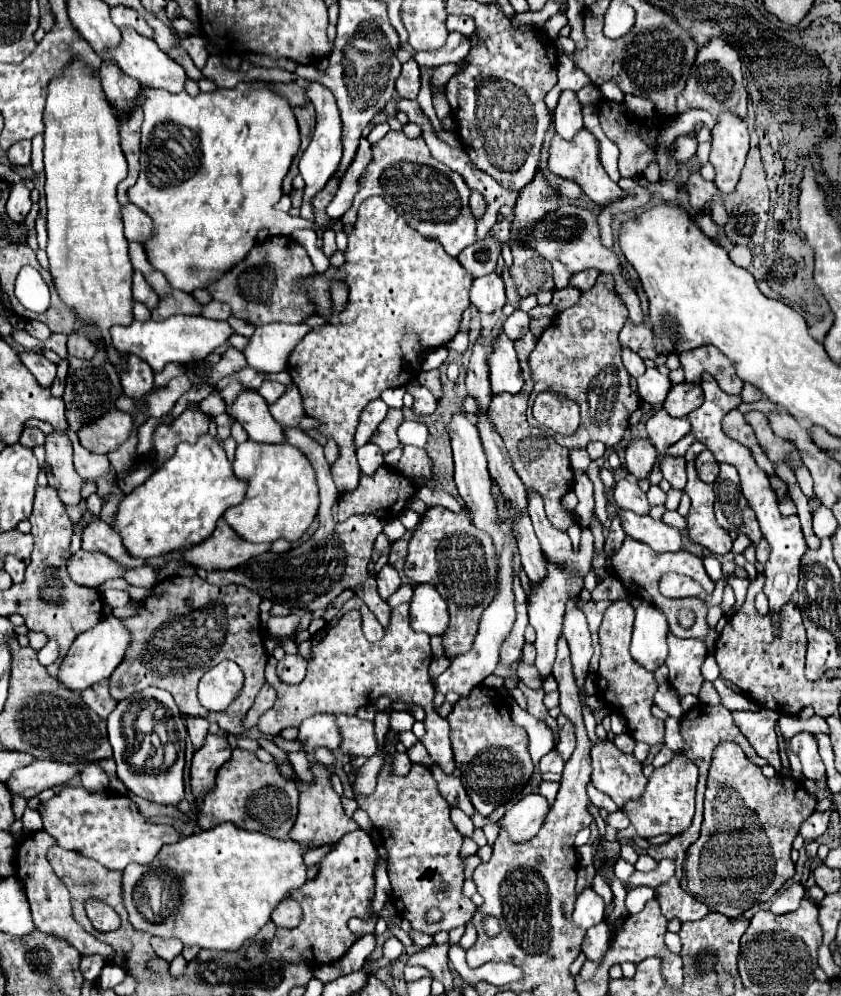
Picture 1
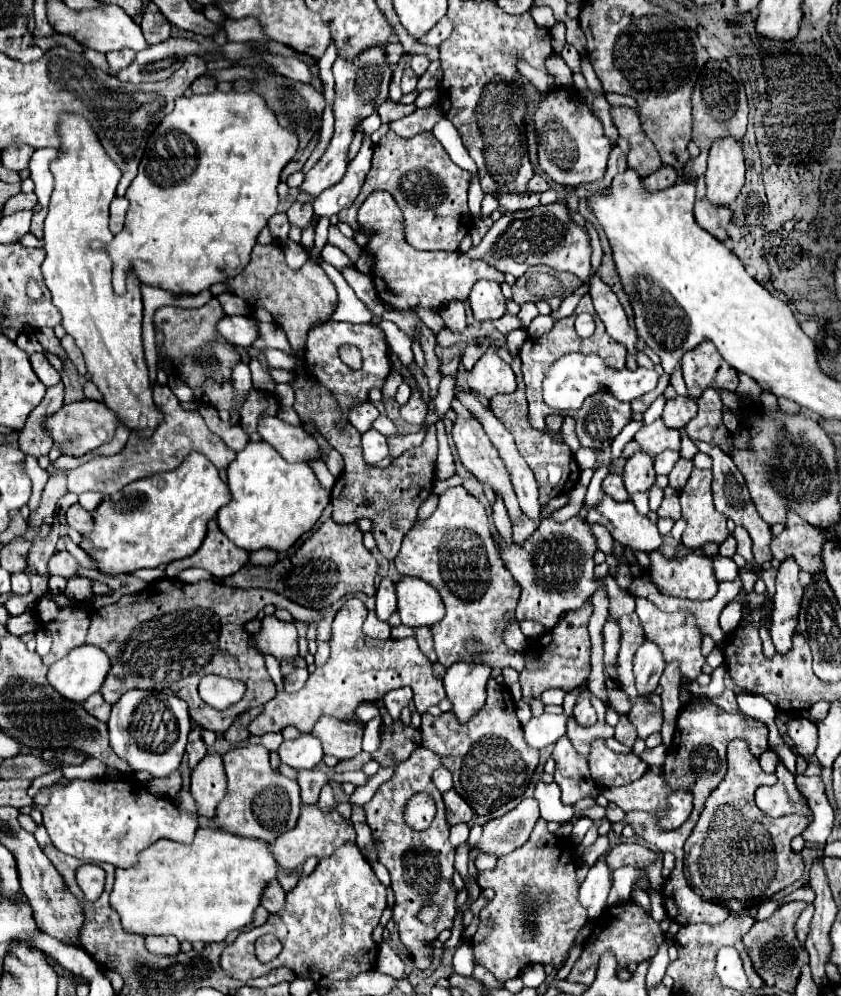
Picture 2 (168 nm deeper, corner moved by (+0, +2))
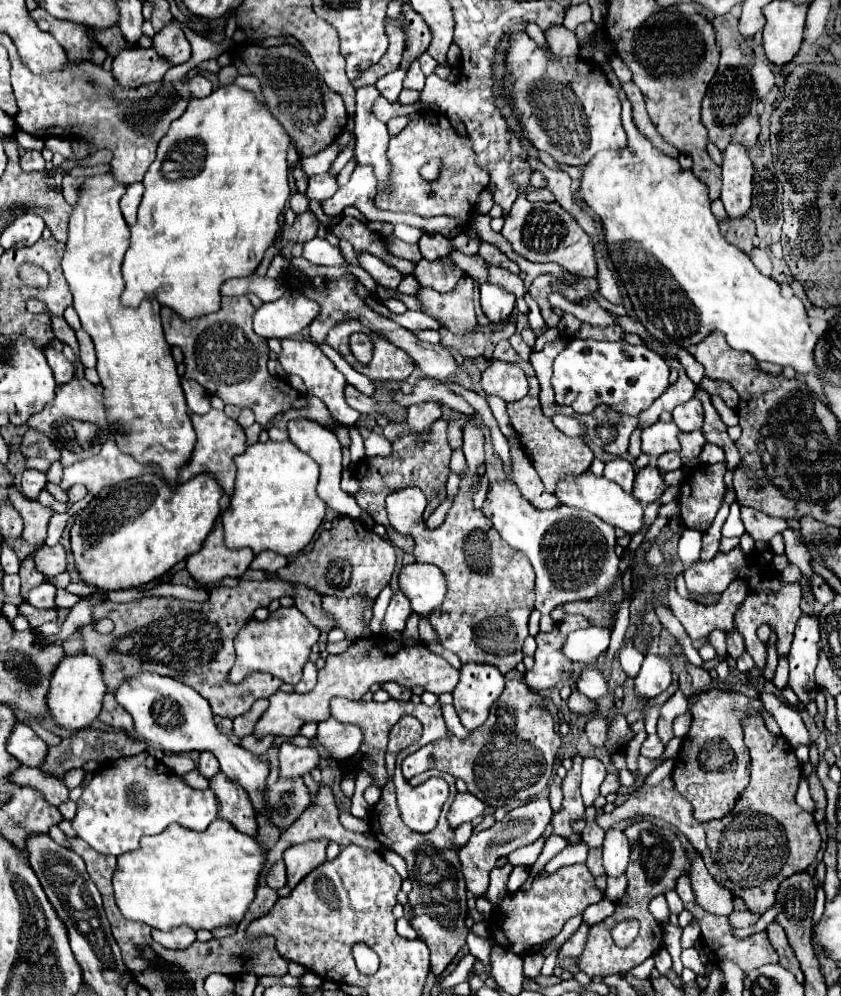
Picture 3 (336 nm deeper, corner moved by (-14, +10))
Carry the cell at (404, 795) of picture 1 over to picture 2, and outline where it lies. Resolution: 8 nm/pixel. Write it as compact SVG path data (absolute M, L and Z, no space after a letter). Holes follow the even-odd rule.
M425 747L415 749L407 761L397 765L393 777L387 783L383 783L377 789L375 797L363 807L367 825L371 827L377 859L389 869L389 875L391 875L391 887L395 891L393 919L399 927L401 943L407 947L415 967L421 971L429 969L433 963L433 945L431 943L439 937L439 933L443 929L453 927L455 899L457 899L457 891L451 881L455 847L449 843L449 825L445 821L445 805L443 805L441 793L437 791L437 787L431 781L431 775L439 765L441 765L439 757L435 753L429 753L429 749L425 749ZM417 791L427 791L437 803L437 815L435 815L431 827L425 831L409 829L403 819L405 801L411 797L411 793L417 793ZM429 901L441 907L439 917L431 927L427 927L425 923L419 921L419 911Z

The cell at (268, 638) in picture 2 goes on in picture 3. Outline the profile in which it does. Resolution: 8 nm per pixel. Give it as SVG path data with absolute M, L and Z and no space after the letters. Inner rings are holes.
M279 607L275 613L269 615L267 621L251 619L235 639L237 659L229 673L229 679L231 683L239 683L251 671L265 671L265 673L273 673L285 683L297 685L301 681L303 665L309 661L311 647L317 641L319 641L319 629L313 627L297 607L291 609Z

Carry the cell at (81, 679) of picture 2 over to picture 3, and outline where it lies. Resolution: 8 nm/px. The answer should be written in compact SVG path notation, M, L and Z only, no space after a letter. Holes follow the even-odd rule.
M85 653L75 655L75 657L65 657L53 673L51 689L47 695L47 705L49 705L53 721L59 727L65 727L71 731L89 727L101 711L101 701L103 701L105 691L107 691L107 685L103 681L101 663L97 657L91 657Z

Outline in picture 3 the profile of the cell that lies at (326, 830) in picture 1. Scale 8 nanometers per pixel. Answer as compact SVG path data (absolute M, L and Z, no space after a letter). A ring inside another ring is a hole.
M315 839L315 841L305 841L285 849L283 859L287 865L289 887L295 887L307 873L311 873L315 867L319 867L325 861L327 845L329 845L329 839Z

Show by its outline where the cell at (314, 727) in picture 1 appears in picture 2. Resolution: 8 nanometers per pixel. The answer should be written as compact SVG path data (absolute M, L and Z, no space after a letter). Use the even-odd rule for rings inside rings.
M303 735L293 741L283 741L279 747L281 763L293 769L313 769L323 759L321 743L313 735Z

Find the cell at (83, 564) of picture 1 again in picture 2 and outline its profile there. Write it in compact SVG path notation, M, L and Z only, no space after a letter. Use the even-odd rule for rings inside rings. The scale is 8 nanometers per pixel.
M61 551L61 553L55 553L49 563L47 563L47 573L49 575L61 575L61 577L73 577L75 571L77 571L77 561L67 553L67 551Z

